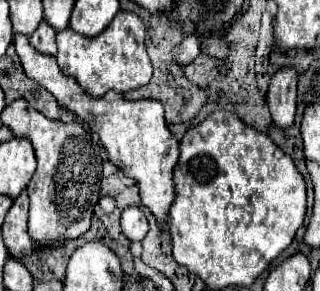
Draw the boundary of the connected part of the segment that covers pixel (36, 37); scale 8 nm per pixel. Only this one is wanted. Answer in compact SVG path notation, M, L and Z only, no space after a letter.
M43 20L43 22L39 24L39 28L35 30L35 34L29 38L29 42L31 42L31 46L33 46L35 50L39 50L39 52L43 52L43 54L55 56L55 54L57 54L55 34L57 34L57 32Z

